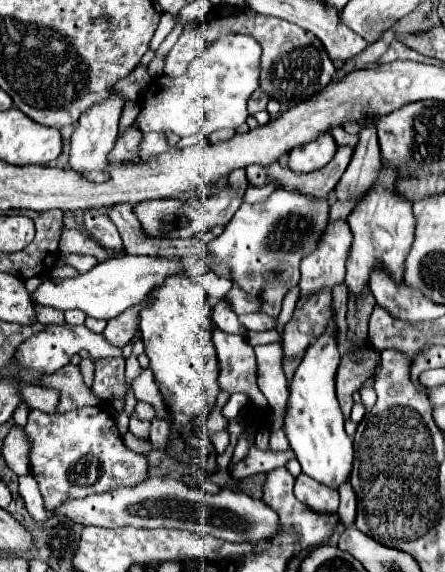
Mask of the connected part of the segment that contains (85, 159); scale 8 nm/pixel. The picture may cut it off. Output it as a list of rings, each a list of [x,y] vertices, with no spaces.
[[[111,88],[111,96],[105,98],[103,102],[97,102],[95,106],[87,108],[79,122],[75,124],[73,136],[71,136],[71,152],[69,152],[69,166],[81,174],[85,174],[89,180],[93,182],[105,182],[109,176],[105,172],[107,168],[107,154],[111,152],[117,134],[119,134],[119,118],[121,118],[121,110],[125,106],[125,98],[121,94],[117,94],[115,88]]]

